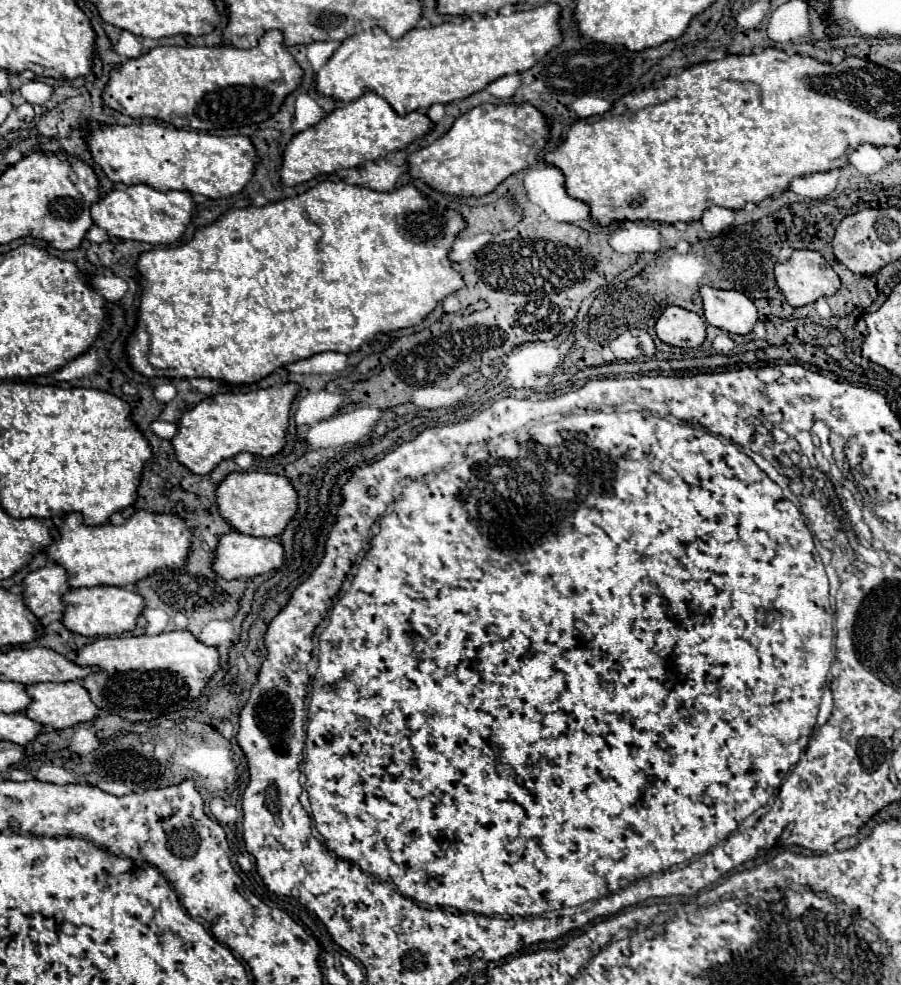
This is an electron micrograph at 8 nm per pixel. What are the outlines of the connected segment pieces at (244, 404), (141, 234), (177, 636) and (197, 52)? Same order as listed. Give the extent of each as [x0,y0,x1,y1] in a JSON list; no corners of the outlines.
[[172,382,298,474],[90,184,194,246],[78,630,218,722],[102,30,302,130]]

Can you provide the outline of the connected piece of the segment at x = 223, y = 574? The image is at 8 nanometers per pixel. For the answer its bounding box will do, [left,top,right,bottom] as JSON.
[210,530,284,580]

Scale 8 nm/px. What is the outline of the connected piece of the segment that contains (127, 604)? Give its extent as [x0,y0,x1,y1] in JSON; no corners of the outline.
[62,586,144,636]

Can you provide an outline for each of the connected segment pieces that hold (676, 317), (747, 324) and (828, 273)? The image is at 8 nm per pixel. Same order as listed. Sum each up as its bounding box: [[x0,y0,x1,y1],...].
[[656,306,706,346],[700,286,758,334],[774,250,840,306]]

